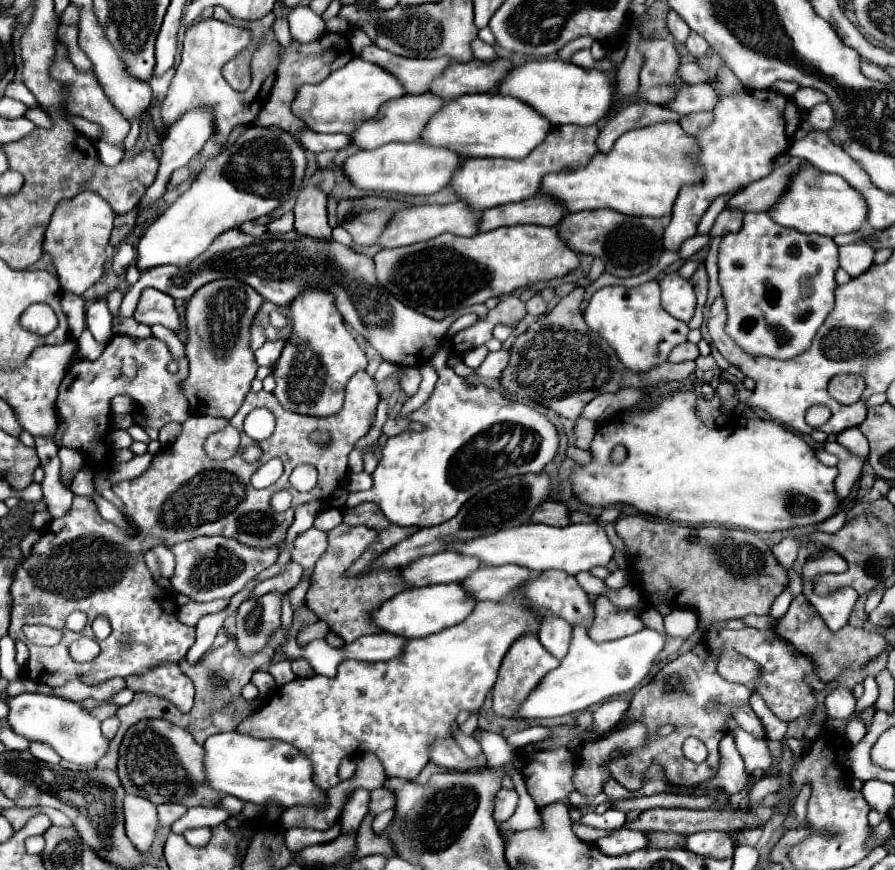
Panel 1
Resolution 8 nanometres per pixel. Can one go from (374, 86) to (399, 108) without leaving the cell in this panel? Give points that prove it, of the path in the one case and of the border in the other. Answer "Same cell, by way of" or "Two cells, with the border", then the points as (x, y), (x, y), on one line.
Two cells, with the border (351, 136), (357, 131), (358, 126), (361, 126), (365, 121), (371, 120), (377, 115), (380, 108), (387, 101), (398, 99), (406, 94)

